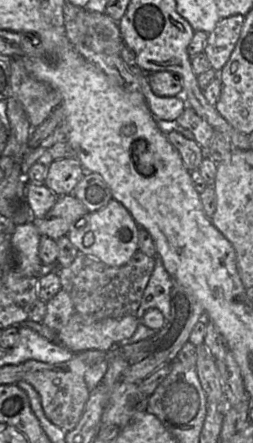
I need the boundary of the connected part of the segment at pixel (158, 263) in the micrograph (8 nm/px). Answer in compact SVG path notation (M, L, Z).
M159 255L154 256L154 258L155 267L135 315L138 320L141 319L142 324L142 318L145 312L150 308L160 310L165 322L170 318L170 291L174 280L165 269L162 258Z

